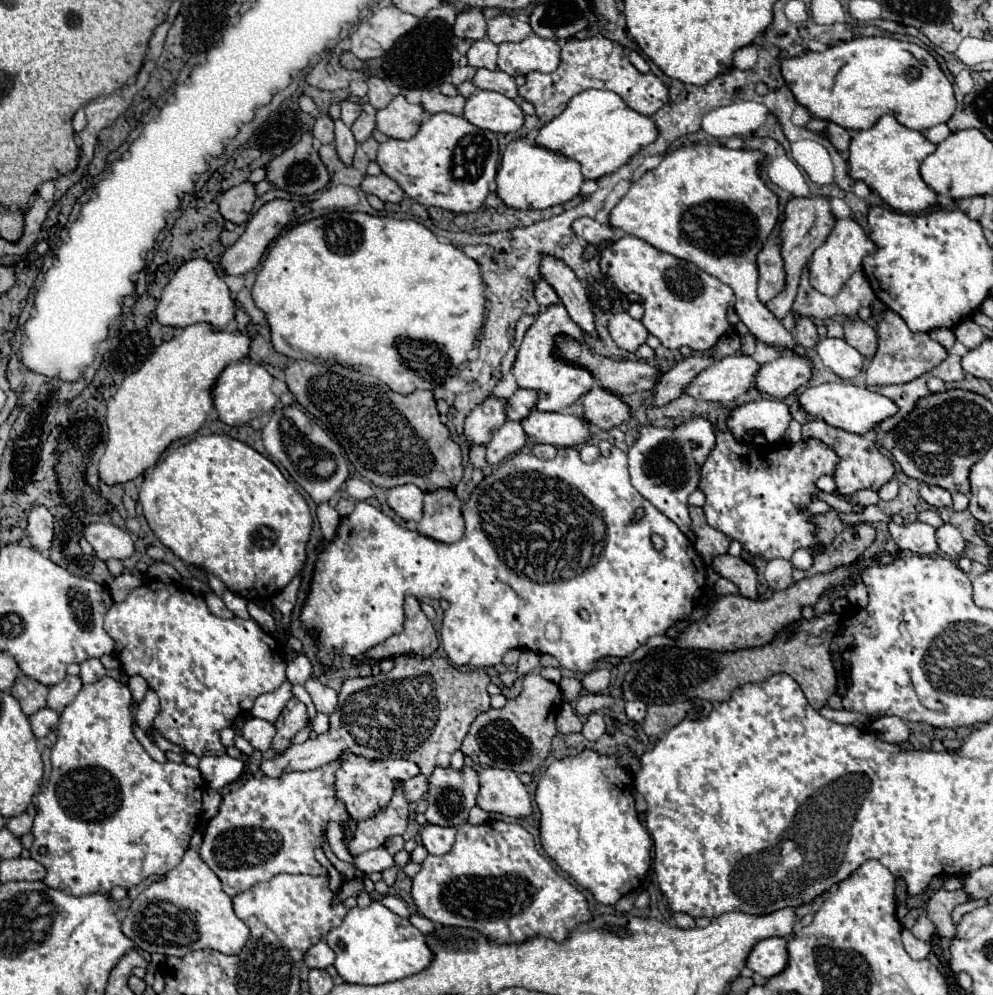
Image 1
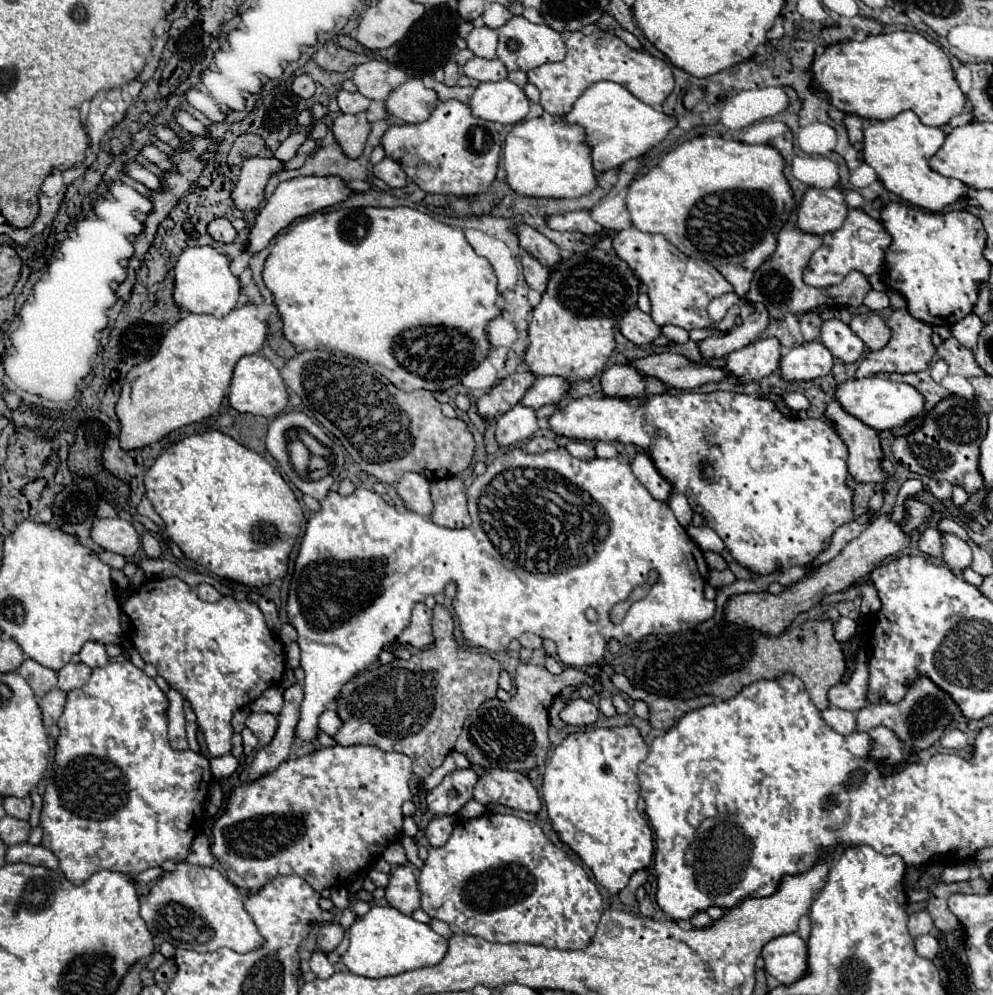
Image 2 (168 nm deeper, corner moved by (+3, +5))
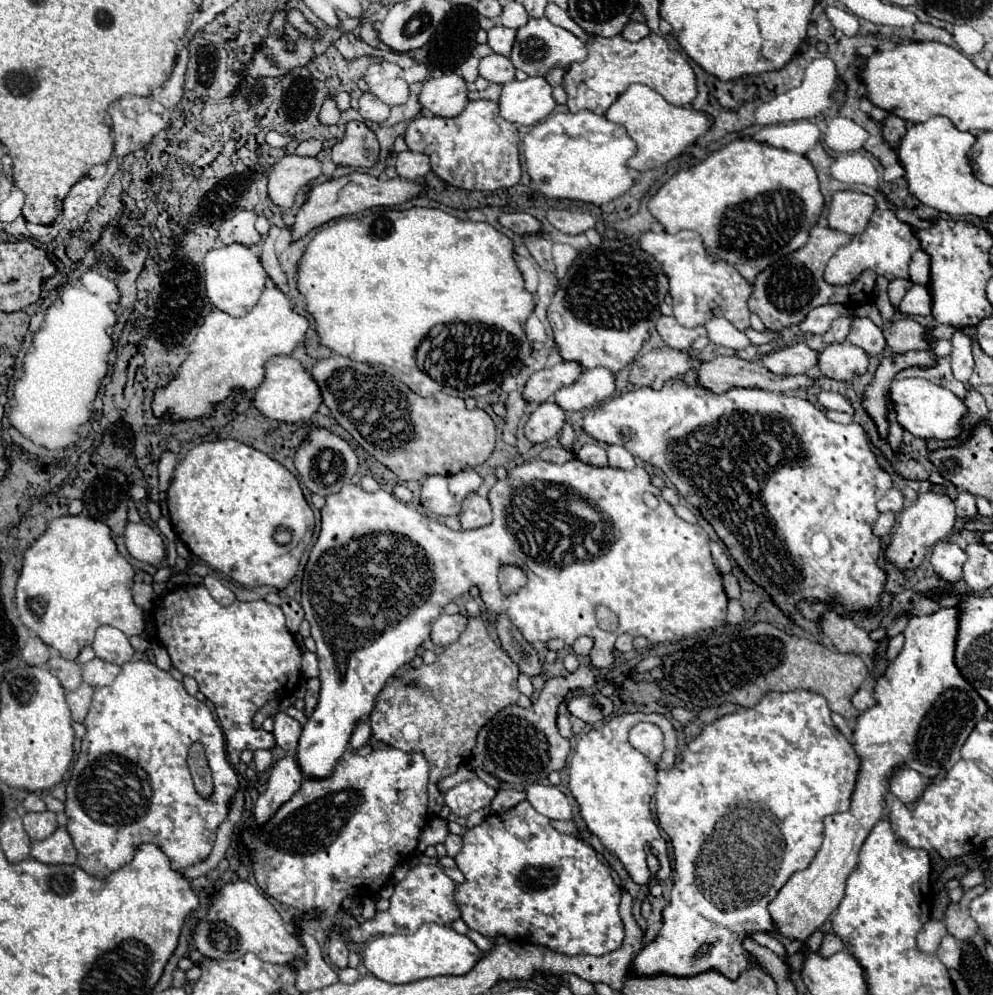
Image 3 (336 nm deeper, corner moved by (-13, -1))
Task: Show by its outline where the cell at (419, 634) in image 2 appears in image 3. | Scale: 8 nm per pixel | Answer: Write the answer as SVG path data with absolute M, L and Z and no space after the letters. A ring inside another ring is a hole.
M442 613L432 625L430 639L432 639L432 643L446 647L446 645L458 641L458 637L466 629L466 625L468 625L468 617L466 615L462 615L462 613L458 613L458 615Z

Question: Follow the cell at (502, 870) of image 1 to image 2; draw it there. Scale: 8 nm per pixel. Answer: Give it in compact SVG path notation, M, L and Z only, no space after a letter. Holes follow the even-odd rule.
M498 813L460 821L444 847L428 849L418 887L424 913L492 943L536 943L556 949L582 949L592 939L602 915L602 897L586 871L554 847L536 823L514 815Z

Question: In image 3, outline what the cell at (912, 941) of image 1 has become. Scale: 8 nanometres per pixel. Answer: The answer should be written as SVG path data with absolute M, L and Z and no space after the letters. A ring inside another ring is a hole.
M946 935L936 951L938 959L948 967L948 969L958 969L960 965L960 957L962 957L962 951L958 947L958 941L952 937L952 935Z

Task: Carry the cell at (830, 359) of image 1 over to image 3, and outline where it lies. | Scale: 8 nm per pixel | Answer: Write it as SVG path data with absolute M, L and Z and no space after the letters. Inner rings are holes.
M854 317L852 329L850 329L850 335L848 335L848 341L854 343L854 345L858 345L858 347L862 347L868 355L878 355L886 347L882 329L876 327L866 317L862 317L862 319L860 317Z

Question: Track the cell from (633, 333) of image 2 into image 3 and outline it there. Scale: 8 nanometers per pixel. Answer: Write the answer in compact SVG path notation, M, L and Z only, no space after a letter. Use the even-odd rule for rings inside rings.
M664 315L656 321L656 329L660 337L666 341L666 345L672 349L688 349L694 343L694 339L706 335L706 329L702 325L686 329L674 317L664 317Z

